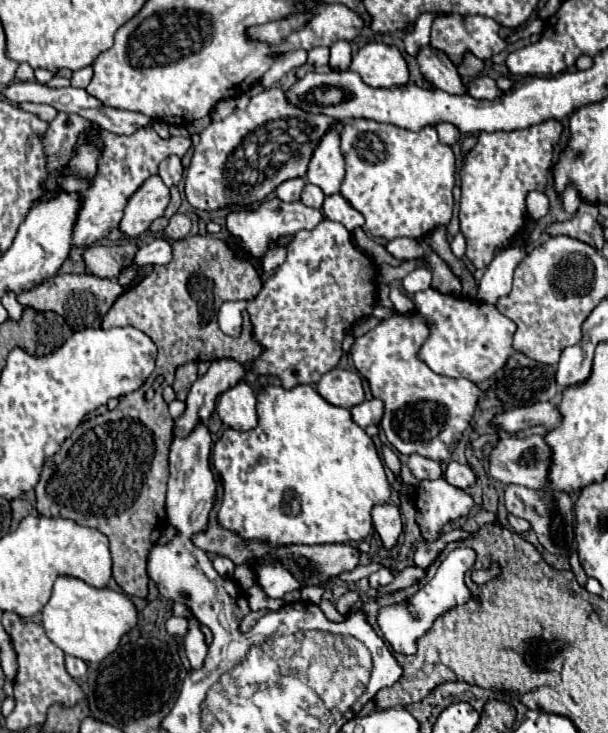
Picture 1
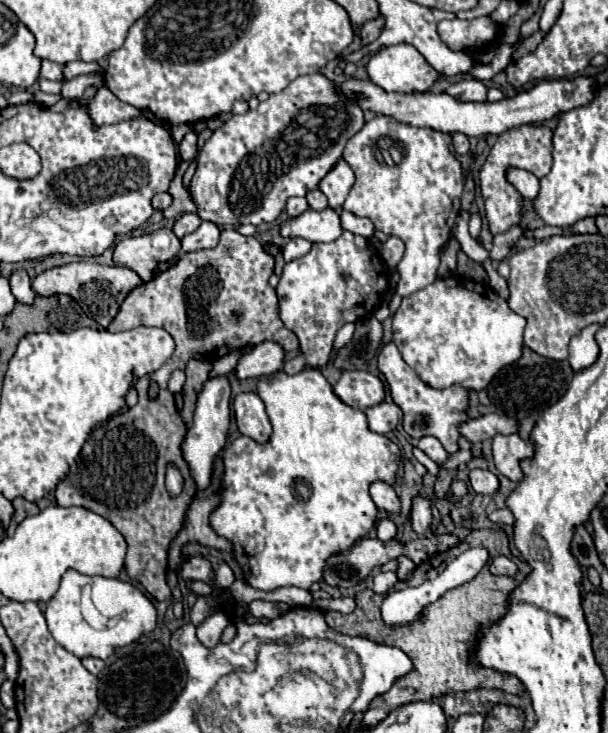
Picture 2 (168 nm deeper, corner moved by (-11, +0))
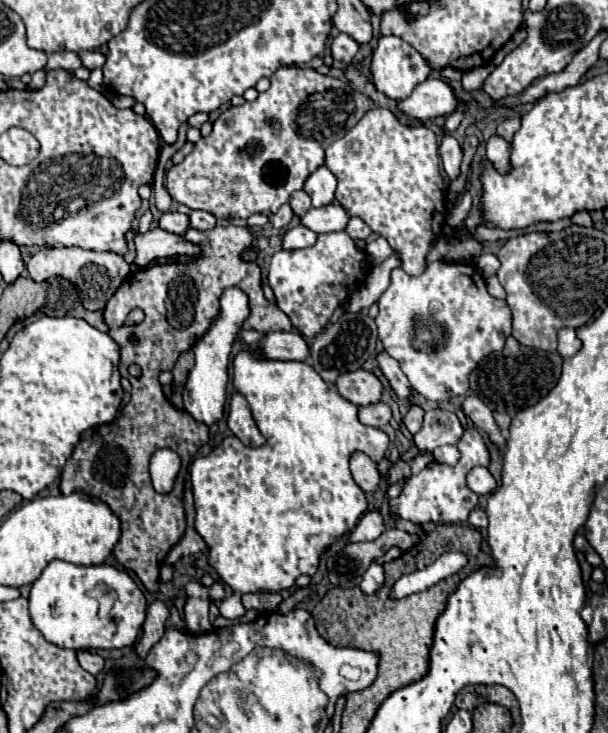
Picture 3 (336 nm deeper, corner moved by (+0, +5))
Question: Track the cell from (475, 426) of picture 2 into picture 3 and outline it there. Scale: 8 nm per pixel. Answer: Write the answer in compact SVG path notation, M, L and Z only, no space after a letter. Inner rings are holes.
M433 409L425 413L423 427L417 435L413 435L415 447L423 451L433 451L439 445L457 445L463 435L463 427L455 413L445 409Z

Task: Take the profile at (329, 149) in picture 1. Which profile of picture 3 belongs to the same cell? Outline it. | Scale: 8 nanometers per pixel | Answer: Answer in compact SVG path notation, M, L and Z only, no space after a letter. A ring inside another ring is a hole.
M319 167L307 177L303 191L313 199L313 207L323 207L333 203L335 187L337 187L335 175L327 167Z

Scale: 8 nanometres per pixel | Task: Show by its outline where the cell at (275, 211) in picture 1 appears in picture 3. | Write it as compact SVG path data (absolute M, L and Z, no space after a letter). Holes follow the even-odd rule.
M337 201L331 205L319 207L319 209L309 209L301 217L301 225L309 227L315 233L331 233L331 231L343 231L349 223L351 215L341 207Z

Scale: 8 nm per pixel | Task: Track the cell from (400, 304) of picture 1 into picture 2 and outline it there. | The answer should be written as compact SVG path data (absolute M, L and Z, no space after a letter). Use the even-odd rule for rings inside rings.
M374 116L344 148L342 158L354 170L356 182L342 208L370 218L376 230L398 236L406 244L406 254L398 264L398 296L410 296L436 280L442 246L460 212L464 176L450 144L450 134L406 126L390 116Z

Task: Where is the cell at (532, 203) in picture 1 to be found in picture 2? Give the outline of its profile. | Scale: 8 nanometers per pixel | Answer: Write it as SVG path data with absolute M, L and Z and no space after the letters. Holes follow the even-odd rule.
M510 170L508 172L508 180L518 188L518 192L528 198L528 200L534 200L540 192L540 182L534 174L526 172L526 170Z

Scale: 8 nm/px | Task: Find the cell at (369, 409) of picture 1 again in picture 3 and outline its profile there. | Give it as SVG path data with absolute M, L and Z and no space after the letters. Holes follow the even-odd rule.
M385 403L359 407L359 421L369 427L385 427L391 421L391 409Z

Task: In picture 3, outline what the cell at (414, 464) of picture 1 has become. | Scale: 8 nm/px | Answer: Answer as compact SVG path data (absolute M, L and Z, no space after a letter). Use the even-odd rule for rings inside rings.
M411 405L411 407L409 407L409 411L407 411L407 415L405 415L403 423L407 425L407 429L409 429L411 433L417 433L417 431L421 429L423 413L425 413L425 411L423 411L419 405Z

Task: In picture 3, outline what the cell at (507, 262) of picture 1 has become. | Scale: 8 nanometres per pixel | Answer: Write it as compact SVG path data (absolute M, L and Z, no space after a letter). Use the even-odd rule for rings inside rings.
M483 253L477 261L477 269L481 271L483 277L491 277L497 273L499 269L499 259L493 255L493 253Z

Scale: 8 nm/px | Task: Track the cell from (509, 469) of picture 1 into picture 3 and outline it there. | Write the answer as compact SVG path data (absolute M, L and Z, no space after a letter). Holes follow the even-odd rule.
M467 395L463 399L463 405L461 405L463 413L475 423L475 427L487 431L487 435L491 437L493 443L499 443L499 445L505 445L505 437L501 435L499 427L495 425L495 419L491 415L491 409L477 397L477 395Z

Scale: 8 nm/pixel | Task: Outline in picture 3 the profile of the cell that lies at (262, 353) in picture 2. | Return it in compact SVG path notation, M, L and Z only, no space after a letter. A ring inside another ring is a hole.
M273 331L259 343L257 355L267 359L303 361L309 355L309 345L297 331Z

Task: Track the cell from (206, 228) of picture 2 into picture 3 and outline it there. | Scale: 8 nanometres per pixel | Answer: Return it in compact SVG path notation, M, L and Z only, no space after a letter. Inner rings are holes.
M193 211L191 213L191 227L199 229L199 231L207 231L213 229L217 223L217 217L211 215L209 211Z

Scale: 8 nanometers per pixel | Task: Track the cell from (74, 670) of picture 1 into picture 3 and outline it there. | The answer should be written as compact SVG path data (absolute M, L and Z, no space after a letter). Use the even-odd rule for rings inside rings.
M79 651L77 657L79 657L81 667L83 667L85 671L93 673L93 675L97 675L97 673L103 669L103 665L105 665L105 659L99 657L97 653L91 653L91 651Z

